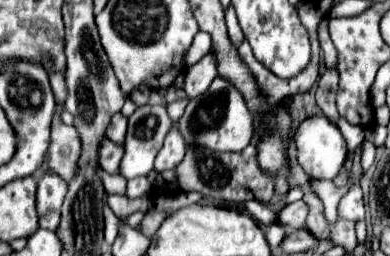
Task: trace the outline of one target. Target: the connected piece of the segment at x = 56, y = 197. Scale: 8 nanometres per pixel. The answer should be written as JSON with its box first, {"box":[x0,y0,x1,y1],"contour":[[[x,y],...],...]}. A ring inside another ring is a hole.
{"box":[37,168,67,230],"contour":[[[45,168],[37,184],[37,213],[41,228],[45,230],[59,228],[59,216],[65,194],[67,194],[67,182],[59,174]]]}

